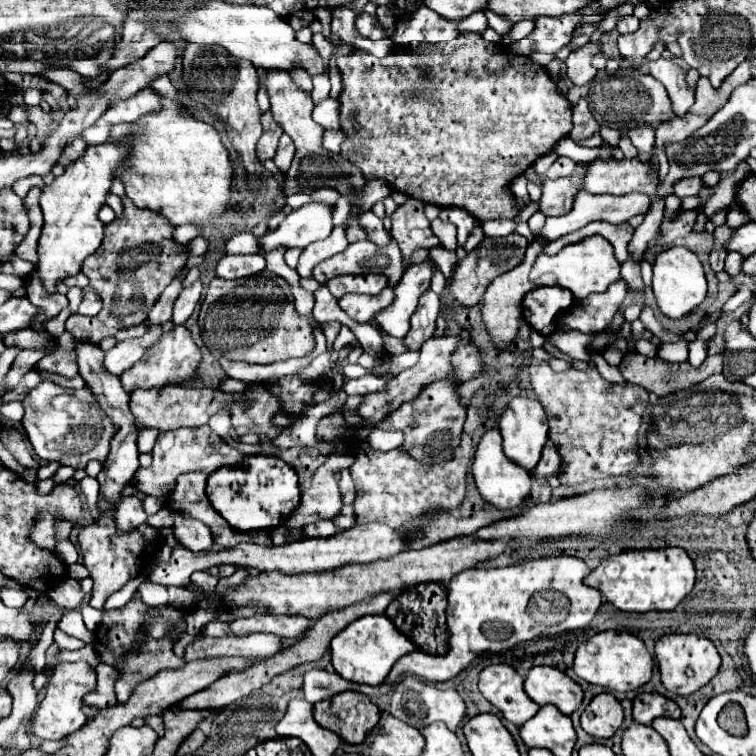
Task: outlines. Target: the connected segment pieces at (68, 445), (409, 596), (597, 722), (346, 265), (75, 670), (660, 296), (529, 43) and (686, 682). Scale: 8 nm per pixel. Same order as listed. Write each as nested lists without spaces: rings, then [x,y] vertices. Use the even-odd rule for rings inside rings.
[[[49,380],[33,388],[23,400],[25,416],[21,420],[29,442],[33,444],[41,460],[57,460],[63,466],[85,468],[89,460],[103,462],[109,452],[109,440],[115,434],[115,426],[105,412],[97,406],[89,388],[71,390],[61,388]],[[61,444],[61,452],[59,452]]]
[[[421,584],[411,590],[405,590],[397,596],[387,608],[387,616],[393,620],[399,632],[409,636],[415,646],[429,654],[445,654],[447,652],[447,624],[445,624],[445,608],[447,608],[447,588],[441,584]]]
[[[597,694],[581,714],[581,728],[595,738],[611,738],[623,724],[623,708],[609,694]]]
[[[391,240],[389,246],[377,248],[373,242],[355,242],[349,244],[347,250],[323,260],[313,268],[313,278],[319,284],[329,282],[331,278],[355,274],[361,272],[385,272],[389,278],[389,284],[397,284],[403,276],[403,264],[401,264],[401,252],[395,240]]]
[[[61,662],[61,664],[57,664],[53,670],[53,676],[49,680],[45,698],[31,720],[33,734],[37,734],[39,738],[47,738],[47,740],[59,740],[71,732],[77,732],[77,728],[81,728],[87,722],[87,718],[83,714],[81,700],[93,688],[95,688],[95,670],[87,662],[73,662],[73,664]]]
[[[673,246],[659,252],[653,264],[653,294],[659,310],[667,318],[679,320],[687,316],[693,308],[697,308],[705,300],[705,294],[707,294],[707,280],[699,258],[683,246]]]
[[[597,2],[585,6],[585,10],[579,10],[575,14],[565,14],[565,16],[557,16],[557,18],[549,18],[549,16],[543,16],[543,18],[537,18],[535,20],[535,30],[519,40],[519,42],[513,42],[511,46],[503,46],[505,50],[509,48],[509,52],[513,54],[521,54],[521,56],[529,56],[531,52],[549,52],[549,54],[555,54],[559,52],[571,38],[571,32],[573,32],[573,26],[577,22],[597,22],[599,14],[595,14],[595,8]]]
[[[667,634],[655,644],[655,658],[661,672],[661,682],[669,692],[687,696],[705,686],[719,670],[721,656],[713,642],[695,634]]]

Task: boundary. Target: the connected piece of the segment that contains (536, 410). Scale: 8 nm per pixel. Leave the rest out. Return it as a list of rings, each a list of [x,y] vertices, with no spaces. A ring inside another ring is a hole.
[[[513,398],[501,416],[499,430],[503,436],[505,456],[509,456],[509,460],[513,460],[515,464],[521,464],[521,468],[531,472],[537,466],[537,462],[541,460],[541,450],[547,442],[547,432],[549,432],[547,416],[545,416],[545,410],[541,408],[541,404],[531,398]]]

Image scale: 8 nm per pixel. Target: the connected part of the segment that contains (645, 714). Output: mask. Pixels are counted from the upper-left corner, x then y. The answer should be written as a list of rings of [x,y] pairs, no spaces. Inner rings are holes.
[[[641,692],[635,700],[633,700],[633,718],[639,722],[639,724],[651,724],[655,718],[659,716],[671,716],[675,714],[673,718],[677,718],[677,708],[671,700],[667,700],[665,696],[653,692],[653,694],[647,694],[647,692]]]

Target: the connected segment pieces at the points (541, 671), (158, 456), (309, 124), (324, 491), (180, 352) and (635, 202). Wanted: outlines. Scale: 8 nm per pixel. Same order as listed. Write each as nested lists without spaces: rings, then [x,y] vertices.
[[[551,666],[531,668],[525,678],[525,692],[539,706],[553,704],[565,714],[573,714],[583,700],[581,686],[565,672]]]
[[[177,428],[171,432],[163,432],[157,438],[155,448],[153,448],[151,466],[139,468],[135,474],[139,492],[155,496],[161,502],[167,502],[169,492],[173,492],[173,484],[179,474],[187,474],[187,472],[195,472],[195,470],[201,470],[205,474],[213,474],[219,466],[233,466],[233,464],[241,464],[241,460],[245,460],[245,456],[237,448],[229,446],[223,438],[219,438],[217,434],[213,434],[209,430],[207,430],[205,442],[203,442],[203,438],[201,438],[201,442],[199,442],[199,438],[191,440],[191,436],[193,436],[191,428]]]
[[[273,70],[267,74],[265,78],[265,86],[267,86],[267,94],[269,94],[269,102],[271,102],[271,112],[273,112],[273,120],[277,124],[281,124],[283,132],[291,136],[297,152],[295,158],[309,158],[311,152],[323,152],[323,128],[319,124],[315,124],[311,120],[311,112],[313,112],[313,100],[307,92],[303,92],[301,88],[295,86],[295,82],[291,80],[291,76],[287,72],[281,70]]]
[[[340,452],[338,454],[327,454],[325,462],[315,470],[311,486],[307,490],[301,492],[301,504],[299,508],[293,512],[293,516],[289,516],[283,526],[289,530],[289,540],[299,540],[303,536],[303,528],[307,524],[319,522],[319,520],[335,520],[335,516],[339,514],[343,500],[341,500],[341,490],[339,490],[339,472],[343,468],[348,468],[354,462],[354,454],[352,452]]]
[[[175,326],[171,332],[163,334],[161,340],[137,364],[133,364],[129,370],[121,374],[121,384],[127,392],[135,388],[161,388],[167,382],[179,384],[181,380],[189,380],[195,376],[199,360],[201,360],[201,354],[189,330],[185,326]]]
[[[579,192],[573,200],[573,208],[563,216],[547,218],[545,228],[537,236],[547,236],[549,240],[555,240],[555,238],[561,238],[569,232],[575,232],[577,228],[581,228],[581,226],[585,226],[593,220],[605,220],[605,222],[611,222],[611,224],[621,224],[635,214],[645,214],[649,210],[649,204],[651,204],[651,198],[647,194],[637,194],[637,192],[625,194],[625,196],[613,196],[613,194],[597,196],[597,194],[589,194],[589,192]]]

